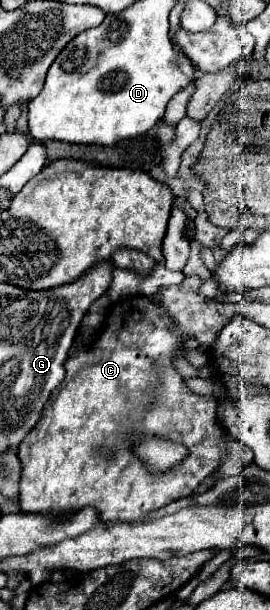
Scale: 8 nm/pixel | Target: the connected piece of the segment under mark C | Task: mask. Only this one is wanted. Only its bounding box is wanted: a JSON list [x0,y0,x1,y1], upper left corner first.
[18,275,240,521]

